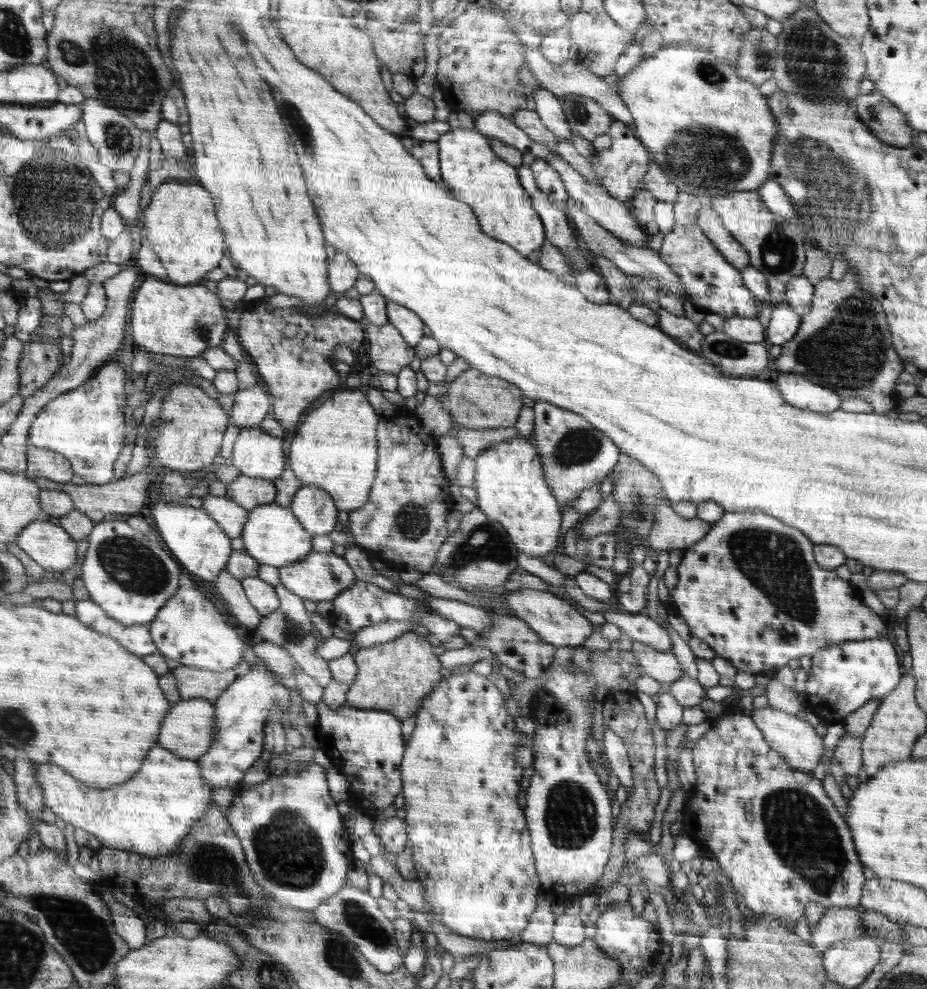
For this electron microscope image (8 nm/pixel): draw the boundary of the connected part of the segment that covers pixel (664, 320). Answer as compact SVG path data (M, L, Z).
M660 309L656 312L658 316L657 327L662 332L673 336L678 342L686 344L690 350L701 351L701 343L704 340L704 334L698 329L699 324L695 324L685 316L676 316L666 309Z

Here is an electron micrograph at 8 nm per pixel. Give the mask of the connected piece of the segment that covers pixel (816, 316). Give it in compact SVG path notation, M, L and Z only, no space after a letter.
M856 269L846 271L838 281L830 276L820 280L813 293L810 312L801 319L800 330L789 340L790 344L781 345L782 354L774 362L776 368L780 372L810 376L814 384L832 388L843 400L864 398L872 404L875 413L886 415L894 408L890 392L894 392L902 374L902 360L892 346L882 304L860 287Z

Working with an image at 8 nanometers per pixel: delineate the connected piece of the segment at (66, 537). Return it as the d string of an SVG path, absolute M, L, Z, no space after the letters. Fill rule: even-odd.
M49 520L32 523L16 542L51 575L78 565L78 541L66 528Z

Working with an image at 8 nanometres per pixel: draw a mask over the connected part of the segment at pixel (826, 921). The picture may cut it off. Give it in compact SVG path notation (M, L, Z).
M832 907L825 910L825 916L810 930L809 946L822 954L836 942L846 942L861 936L863 927L857 908Z

